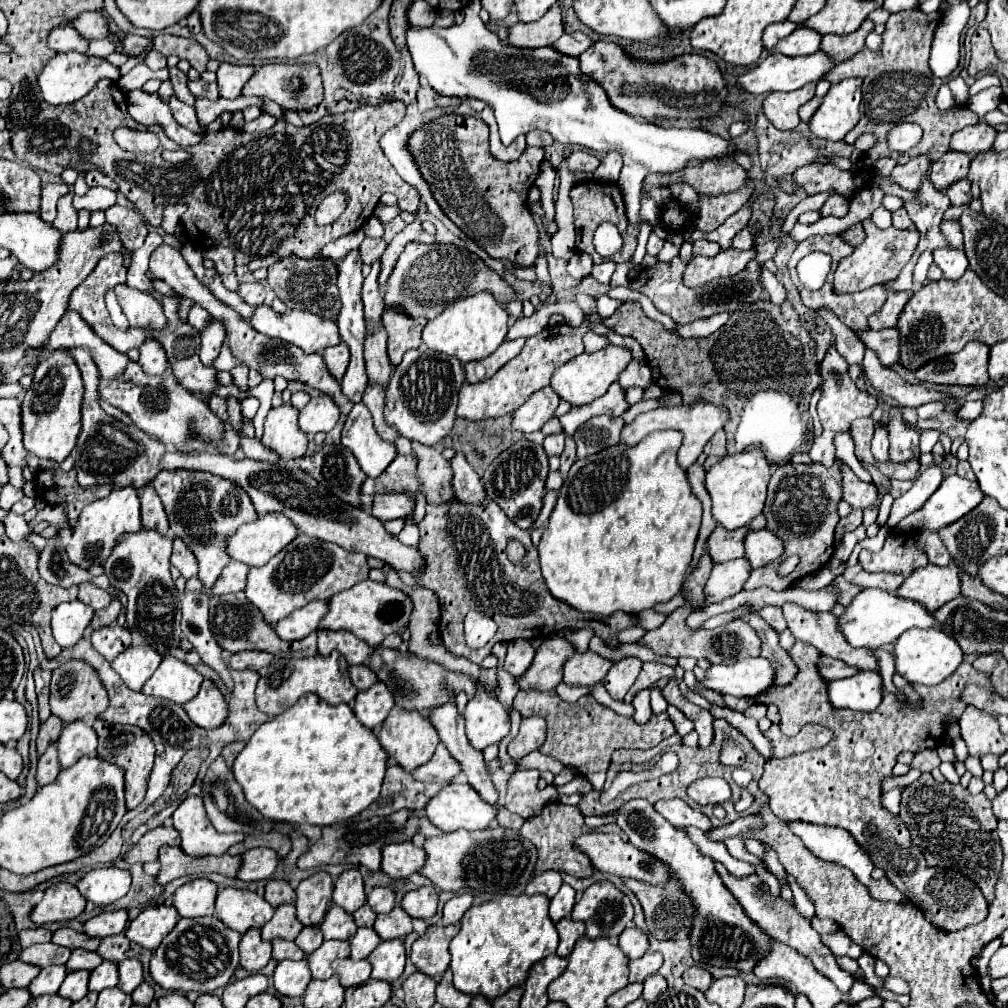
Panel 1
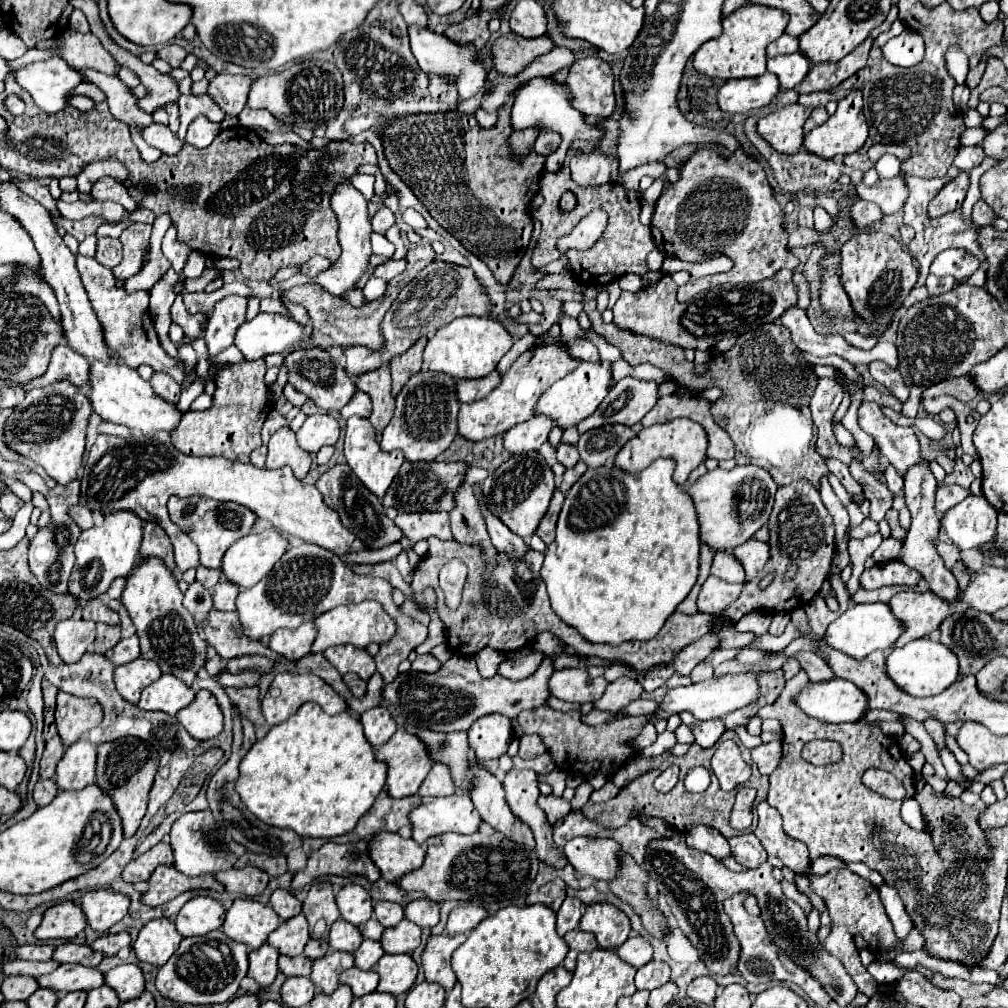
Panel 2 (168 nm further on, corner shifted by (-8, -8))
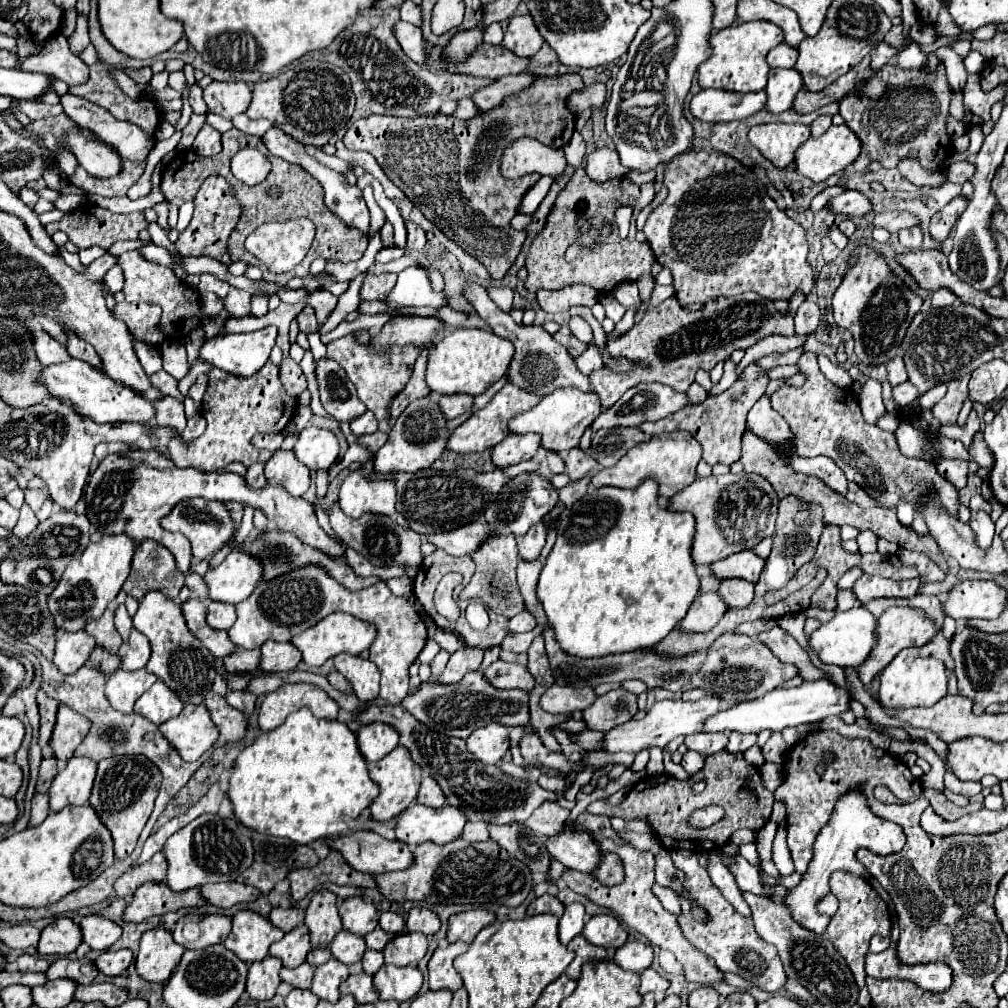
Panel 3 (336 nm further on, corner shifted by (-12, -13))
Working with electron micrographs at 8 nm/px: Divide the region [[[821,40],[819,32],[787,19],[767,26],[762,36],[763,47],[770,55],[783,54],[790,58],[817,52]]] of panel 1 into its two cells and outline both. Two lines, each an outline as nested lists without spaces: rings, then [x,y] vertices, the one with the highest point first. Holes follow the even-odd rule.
[[[785,19],[783,22],[776,22],[765,28],[762,36],[763,47],[767,50],[775,48],[779,40],[786,38],[797,29],[798,24]]]
[[[798,25],[792,34],[779,40],[775,48],[769,50],[770,55],[783,54],[783,56],[809,56],[817,52],[821,45],[822,36],[819,32]]]

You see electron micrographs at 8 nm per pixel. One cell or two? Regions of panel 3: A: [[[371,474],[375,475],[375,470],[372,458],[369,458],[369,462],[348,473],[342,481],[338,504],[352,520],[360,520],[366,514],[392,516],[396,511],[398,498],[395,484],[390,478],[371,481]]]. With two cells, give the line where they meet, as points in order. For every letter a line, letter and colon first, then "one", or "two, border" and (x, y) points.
A: one

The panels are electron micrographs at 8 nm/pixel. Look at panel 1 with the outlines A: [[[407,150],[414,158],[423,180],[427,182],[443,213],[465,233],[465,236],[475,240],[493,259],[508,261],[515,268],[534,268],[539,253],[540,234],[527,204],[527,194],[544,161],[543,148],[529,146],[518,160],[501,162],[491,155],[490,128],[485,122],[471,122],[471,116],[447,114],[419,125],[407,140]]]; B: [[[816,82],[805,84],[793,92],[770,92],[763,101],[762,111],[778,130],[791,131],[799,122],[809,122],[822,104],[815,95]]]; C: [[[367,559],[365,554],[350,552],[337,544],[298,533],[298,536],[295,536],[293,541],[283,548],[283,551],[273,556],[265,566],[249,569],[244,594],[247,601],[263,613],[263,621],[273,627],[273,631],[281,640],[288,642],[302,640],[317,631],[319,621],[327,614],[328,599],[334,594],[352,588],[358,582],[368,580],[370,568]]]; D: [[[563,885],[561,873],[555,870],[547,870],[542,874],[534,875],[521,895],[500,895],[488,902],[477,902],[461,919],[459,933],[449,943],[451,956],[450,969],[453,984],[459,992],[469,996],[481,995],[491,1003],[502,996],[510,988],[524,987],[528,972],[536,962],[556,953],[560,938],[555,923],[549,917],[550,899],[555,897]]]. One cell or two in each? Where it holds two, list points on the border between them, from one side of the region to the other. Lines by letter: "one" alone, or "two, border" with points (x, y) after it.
A: one
B: two, border (815, 96), (797, 111), (800, 120)
C: two, border (326, 601), (324, 599), (311, 600), (301, 607), (294, 609), (280, 619), (273, 627)
D: two, border (524, 894), (542, 893), (549, 899)

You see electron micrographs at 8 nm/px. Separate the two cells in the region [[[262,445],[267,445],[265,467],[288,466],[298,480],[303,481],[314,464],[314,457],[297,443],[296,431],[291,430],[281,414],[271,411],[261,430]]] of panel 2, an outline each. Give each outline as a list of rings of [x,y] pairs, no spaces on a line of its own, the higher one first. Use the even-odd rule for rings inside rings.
[[[271,411],[269,415],[266,416],[265,423],[263,424],[261,430],[262,445],[269,443],[271,436],[278,428],[283,428],[283,426],[288,425],[287,420],[281,414]]]
[[[288,425],[278,428],[266,445],[268,449],[266,468],[277,469],[288,466],[296,478],[303,481],[314,464],[314,457],[299,446],[296,431],[291,430]]]

